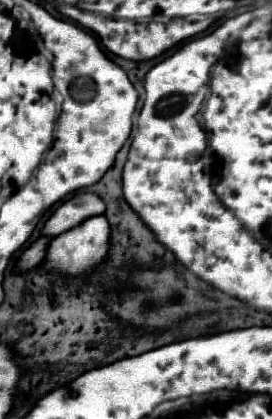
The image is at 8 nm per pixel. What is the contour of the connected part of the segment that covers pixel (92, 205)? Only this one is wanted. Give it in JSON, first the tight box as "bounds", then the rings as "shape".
{"bounds":[41,193,105,237],"shape":[[[79,193],[75,197],[71,197],[69,201],[65,201],[45,223],[41,235],[43,237],[57,237],[77,225],[81,225],[83,221],[87,221],[89,217],[95,215],[103,215],[105,211],[105,203],[91,193]]]}

